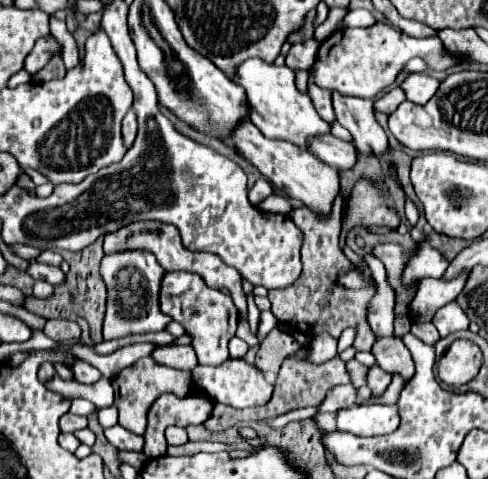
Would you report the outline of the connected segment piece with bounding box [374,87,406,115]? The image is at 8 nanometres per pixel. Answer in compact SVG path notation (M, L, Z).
M400 87L392 89L390 92L386 93L380 99L374 101L374 111L380 111L384 115L390 115L394 109L397 109L398 105L406 100L404 92Z

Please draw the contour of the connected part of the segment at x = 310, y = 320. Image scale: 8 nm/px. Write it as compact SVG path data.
M342 191L338 193L330 217L316 217L312 209L300 207L290 213L292 221L304 235L302 243L302 275L300 279L288 287L288 289L274 289L268 293L268 299L272 303L272 313L276 319L282 323L290 325L290 329L296 331L308 331L310 335L318 333L330 333L332 337L340 337L340 333L346 327L356 327L358 335L354 341L356 349L370 349L374 343L374 333L368 327L366 321L366 305L372 299L374 291L364 289L364 291L352 291L344 289L336 283L336 275L340 269L352 267L352 263L344 257L344 253L338 247L338 237L340 237L340 211L342 211Z

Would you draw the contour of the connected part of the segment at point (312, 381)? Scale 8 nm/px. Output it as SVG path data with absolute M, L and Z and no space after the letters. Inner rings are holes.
M302 347L298 349L294 355L290 355L284 363L282 363L282 369L278 373L278 379L276 379L276 387L274 387L274 397L272 401L268 401L268 405L264 407L252 407L252 409L234 409L228 405L221 403L215 403L214 406L220 406L220 413L218 409L212 413L211 417L204 422L204 426L211 431L222 431L228 429L240 421L260 421L260 419L274 419L282 413L288 413L292 409L302 409L302 407L316 407L320 405L320 401L324 401L326 393L336 387L336 385L346 385L350 383L350 377L348 377L348 371L352 375L352 385L356 389L366 385L366 376L368 373L368 367L366 365L360 365L358 361L348 361L344 363L342 359L332 359L332 361L326 361L326 363L312 363L308 361L308 349ZM348 365L348 369L346 369ZM231 416L232 420L231 420Z

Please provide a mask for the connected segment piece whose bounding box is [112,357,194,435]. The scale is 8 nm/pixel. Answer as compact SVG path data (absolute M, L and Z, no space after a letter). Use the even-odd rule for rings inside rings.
M142 357L136 363L132 363L130 367L122 369L112 379L112 387L114 387L114 405L120 411L120 425L136 435L144 435L144 429L148 423L146 417L148 417L148 409L152 407L152 403L162 393L174 393L176 397L186 397L194 389L194 381L190 377L190 371L172 369L172 367L152 361L152 357Z

